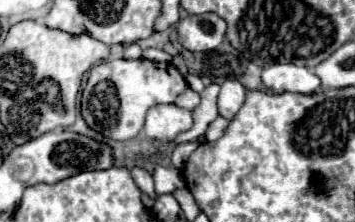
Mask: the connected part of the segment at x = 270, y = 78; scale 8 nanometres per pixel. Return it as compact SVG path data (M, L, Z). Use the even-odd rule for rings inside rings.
M293 63L287 65L269 65L263 69L263 85L273 91L273 93L303 93L303 95L311 95L321 87L319 77L307 69L307 67L299 67Z

